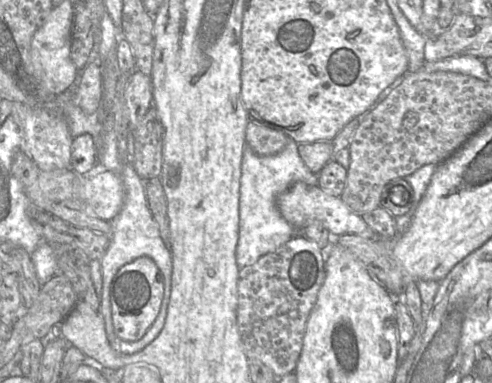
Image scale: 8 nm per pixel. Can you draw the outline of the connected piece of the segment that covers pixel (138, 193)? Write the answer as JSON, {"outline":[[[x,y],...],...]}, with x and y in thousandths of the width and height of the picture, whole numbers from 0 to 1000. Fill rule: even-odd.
{"outline":[[[240,426],[240,431],[250,441],[250,449],[240,454],[252,486],[250,538],[242,559],[224,580],[224,637],[215,661],[207,671],[205,681],[183,679],[183,723],[193,762],[199,775],[203,775],[201,783],[205,794],[201,815],[203,825],[209,825],[209,836],[213,841],[213,867],[224,901],[232,914],[250,924],[272,924],[291,914],[311,888],[315,888],[335,846],[348,773],[350,668],[346,653],[333,637],[321,601],[321,587],[313,577],[301,543],[293,499],[293,473],[289,473],[289,467],[280,460],[268,426]],[[287,668],[305,671],[327,708],[333,728],[333,773],[323,817],[311,846],[287,885],[264,893],[242,885],[232,867],[224,791],[224,744],[234,715],[248,695]]]}

